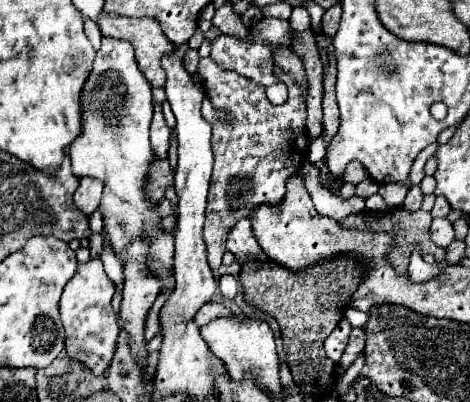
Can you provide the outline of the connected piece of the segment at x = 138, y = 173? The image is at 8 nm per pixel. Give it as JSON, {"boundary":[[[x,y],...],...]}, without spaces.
{"boundary":[[[103,39],[93,71],[83,89],[83,137],[79,137],[79,141],[75,141],[75,145],[69,149],[73,173],[79,179],[93,177],[103,181],[105,187],[99,209],[103,213],[107,241],[117,257],[123,253],[123,245],[127,245],[127,241],[131,241],[139,229],[147,229],[147,233],[151,233],[151,265],[155,265],[155,275],[161,279],[161,283],[165,283],[167,279],[173,279],[171,253],[175,239],[171,233],[157,227],[157,205],[145,201],[147,169],[153,155],[149,145],[151,117],[151,85],[137,67],[131,43]]]}

